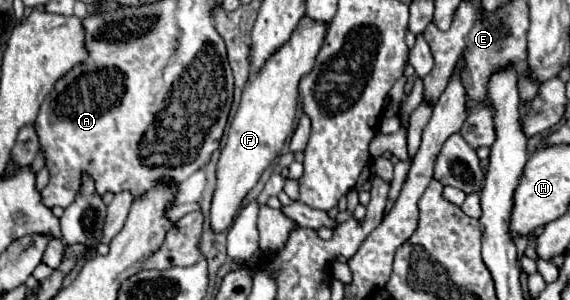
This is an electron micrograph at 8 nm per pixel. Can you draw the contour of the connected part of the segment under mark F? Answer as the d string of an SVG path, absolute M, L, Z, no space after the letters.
M303 18L293 32L291 40L281 46L261 68L257 76L253 76L245 90L239 104L239 110L229 126L227 144L221 150L217 160L217 184L211 200L211 218L209 226L213 232L227 232L233 224L241 202L249 194L249 190L259 182L265 168L279 156L285 140L293 132L295 108L297 108L297 86L299 80L311 72L315 56L323 44L327 32L327 24L317 24L309 18Z

